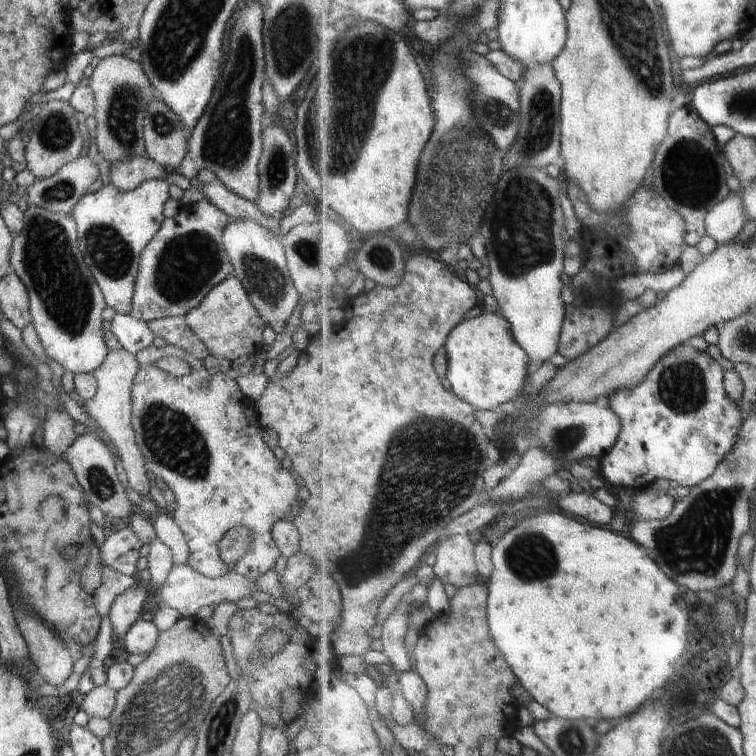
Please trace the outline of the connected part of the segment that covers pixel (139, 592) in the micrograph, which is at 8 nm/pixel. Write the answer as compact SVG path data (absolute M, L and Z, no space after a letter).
M138 583L134 588L126 589L116 596L108 610L108 616L118 638L125 638L124 634L139 619L143 604L150 597L150 591L151 587Z

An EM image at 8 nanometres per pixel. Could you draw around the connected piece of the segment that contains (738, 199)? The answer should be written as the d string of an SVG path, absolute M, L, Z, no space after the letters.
M732 192L707 216L707 231L720 245L735 242L748 222L741 192Z

